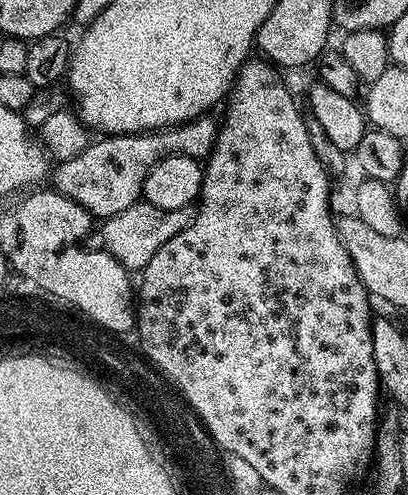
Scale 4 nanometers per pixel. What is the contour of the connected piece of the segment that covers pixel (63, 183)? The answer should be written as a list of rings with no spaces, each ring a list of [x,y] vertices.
[[[210,114],[197,116],[187,124],[173,124],[170,128],[157,128],[155,132],[103,135],[76,154],[76,158],[63,160],[53,169],[53,187],[60,194],[72,198],[72,202],[84,206],[91,217],[105,218],[120,214],[120,210],[128,210],[128,206],[143,199],[142,187],[148,174],[164,158],[190,156],[201,161],[209,156],[220,127],[219,121],[214,121],[212,117]]]

